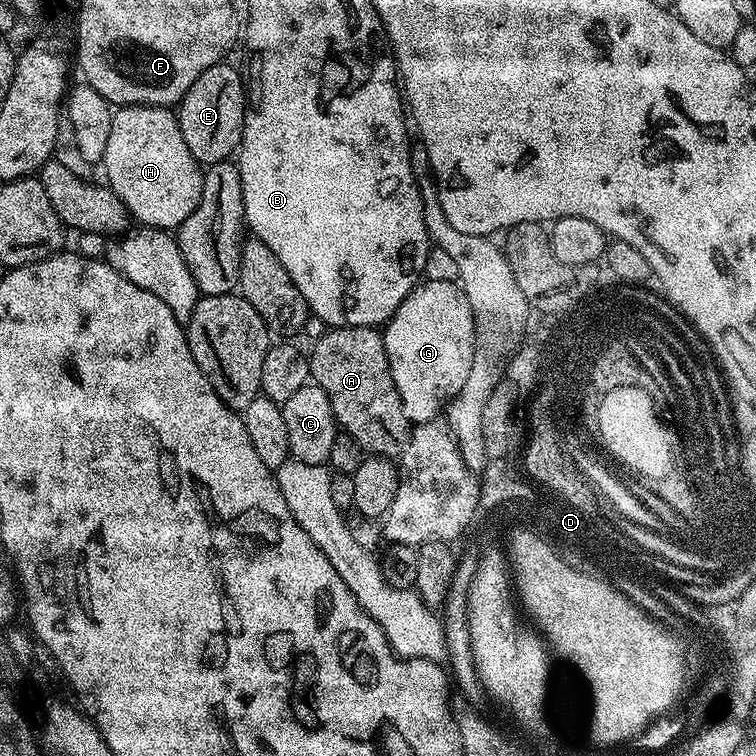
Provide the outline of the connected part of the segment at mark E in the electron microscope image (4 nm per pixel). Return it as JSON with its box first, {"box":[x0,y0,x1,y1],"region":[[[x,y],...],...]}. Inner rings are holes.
{"box":[178,62,246,166],"region":[[[228,62],[215,64],[210,66],[210,70],[202,70],[202,74],[198,74],[194,86],[190,86],[180,100],[178,119],[182,138],[186,138],[190,154],[194,154],[201,166],[229,159],[240,147],[246,111],[246,80],[241,73],[240,76]]]}

